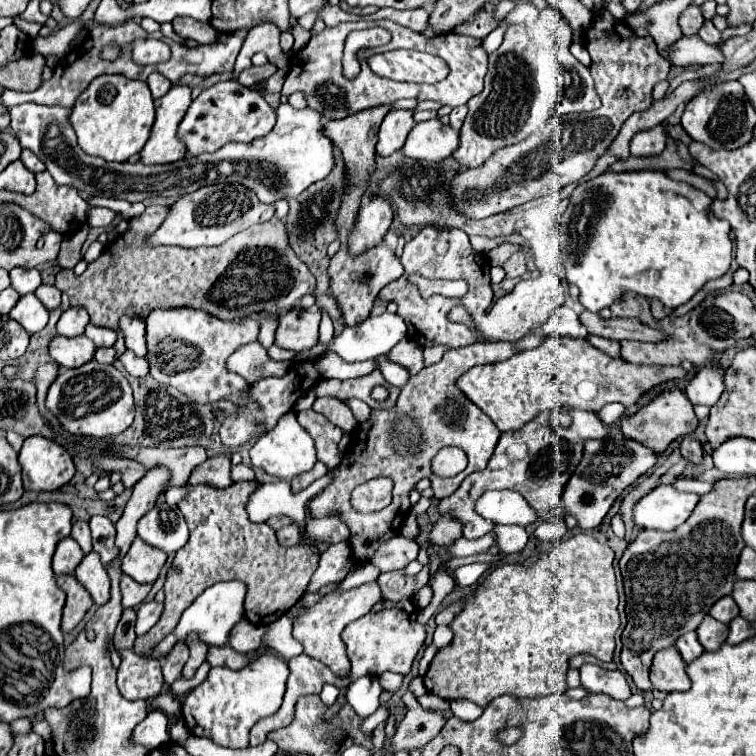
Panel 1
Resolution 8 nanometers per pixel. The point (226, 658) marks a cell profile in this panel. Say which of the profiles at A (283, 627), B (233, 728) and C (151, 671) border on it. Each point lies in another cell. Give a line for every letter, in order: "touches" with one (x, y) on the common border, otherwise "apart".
A: apart
B: touches (231, 668)
C: apart

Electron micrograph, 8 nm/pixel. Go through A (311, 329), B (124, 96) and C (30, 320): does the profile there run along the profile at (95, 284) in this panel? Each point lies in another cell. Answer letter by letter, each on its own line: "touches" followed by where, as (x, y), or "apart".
A: touches (288, 309)
B: apart
C: apart

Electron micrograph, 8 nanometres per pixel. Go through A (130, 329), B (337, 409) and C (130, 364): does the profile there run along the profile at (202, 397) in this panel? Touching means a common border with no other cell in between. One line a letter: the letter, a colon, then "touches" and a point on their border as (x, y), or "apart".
A: touches (145, 338)
B: apart
C: touches (148, 365)

